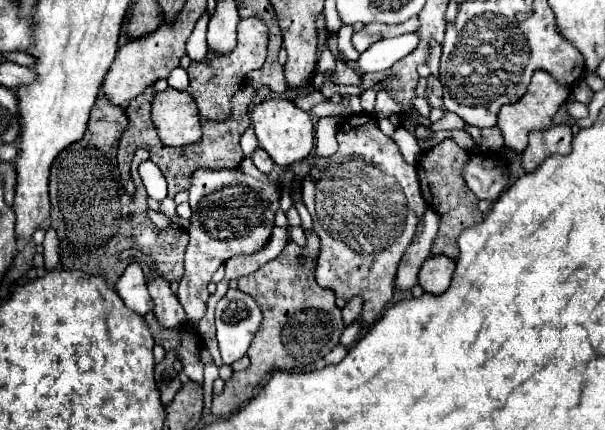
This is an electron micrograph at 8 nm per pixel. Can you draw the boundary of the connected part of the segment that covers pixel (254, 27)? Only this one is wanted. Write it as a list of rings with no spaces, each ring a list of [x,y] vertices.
[[[248,17],[242,19],[237,27],[237,45],[226,55],[220,59],[214,59],[212,53],[208,53],[208,65],[202,63],[194,63],[188,67],[188,75],[190,75],[190,87],[186,89],[198,109],[200,115],[206,119],[214,119],[214,121],[224,121],[230,115],[230,99],[232,95],[242,89],[244,85],[244,75],[248,75],[248,71],[260,69],[264,65],[266,59],[266,45],[268,45],[268,27],[264,23],[260,23],[260,19],[256,17]]]

